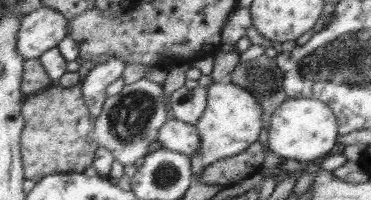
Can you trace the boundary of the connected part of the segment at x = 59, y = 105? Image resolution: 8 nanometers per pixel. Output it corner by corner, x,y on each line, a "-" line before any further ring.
86,60
78,68
80,82
68,88
52,84
37,94
25,97
22,117
26,121
21,136
21,154
25,166
25,178
38,182
45,176
58,173
74,173
86,170
93,164
96,142
92,138
94,122
88,114
88,104
84,98
82,81
94,62

